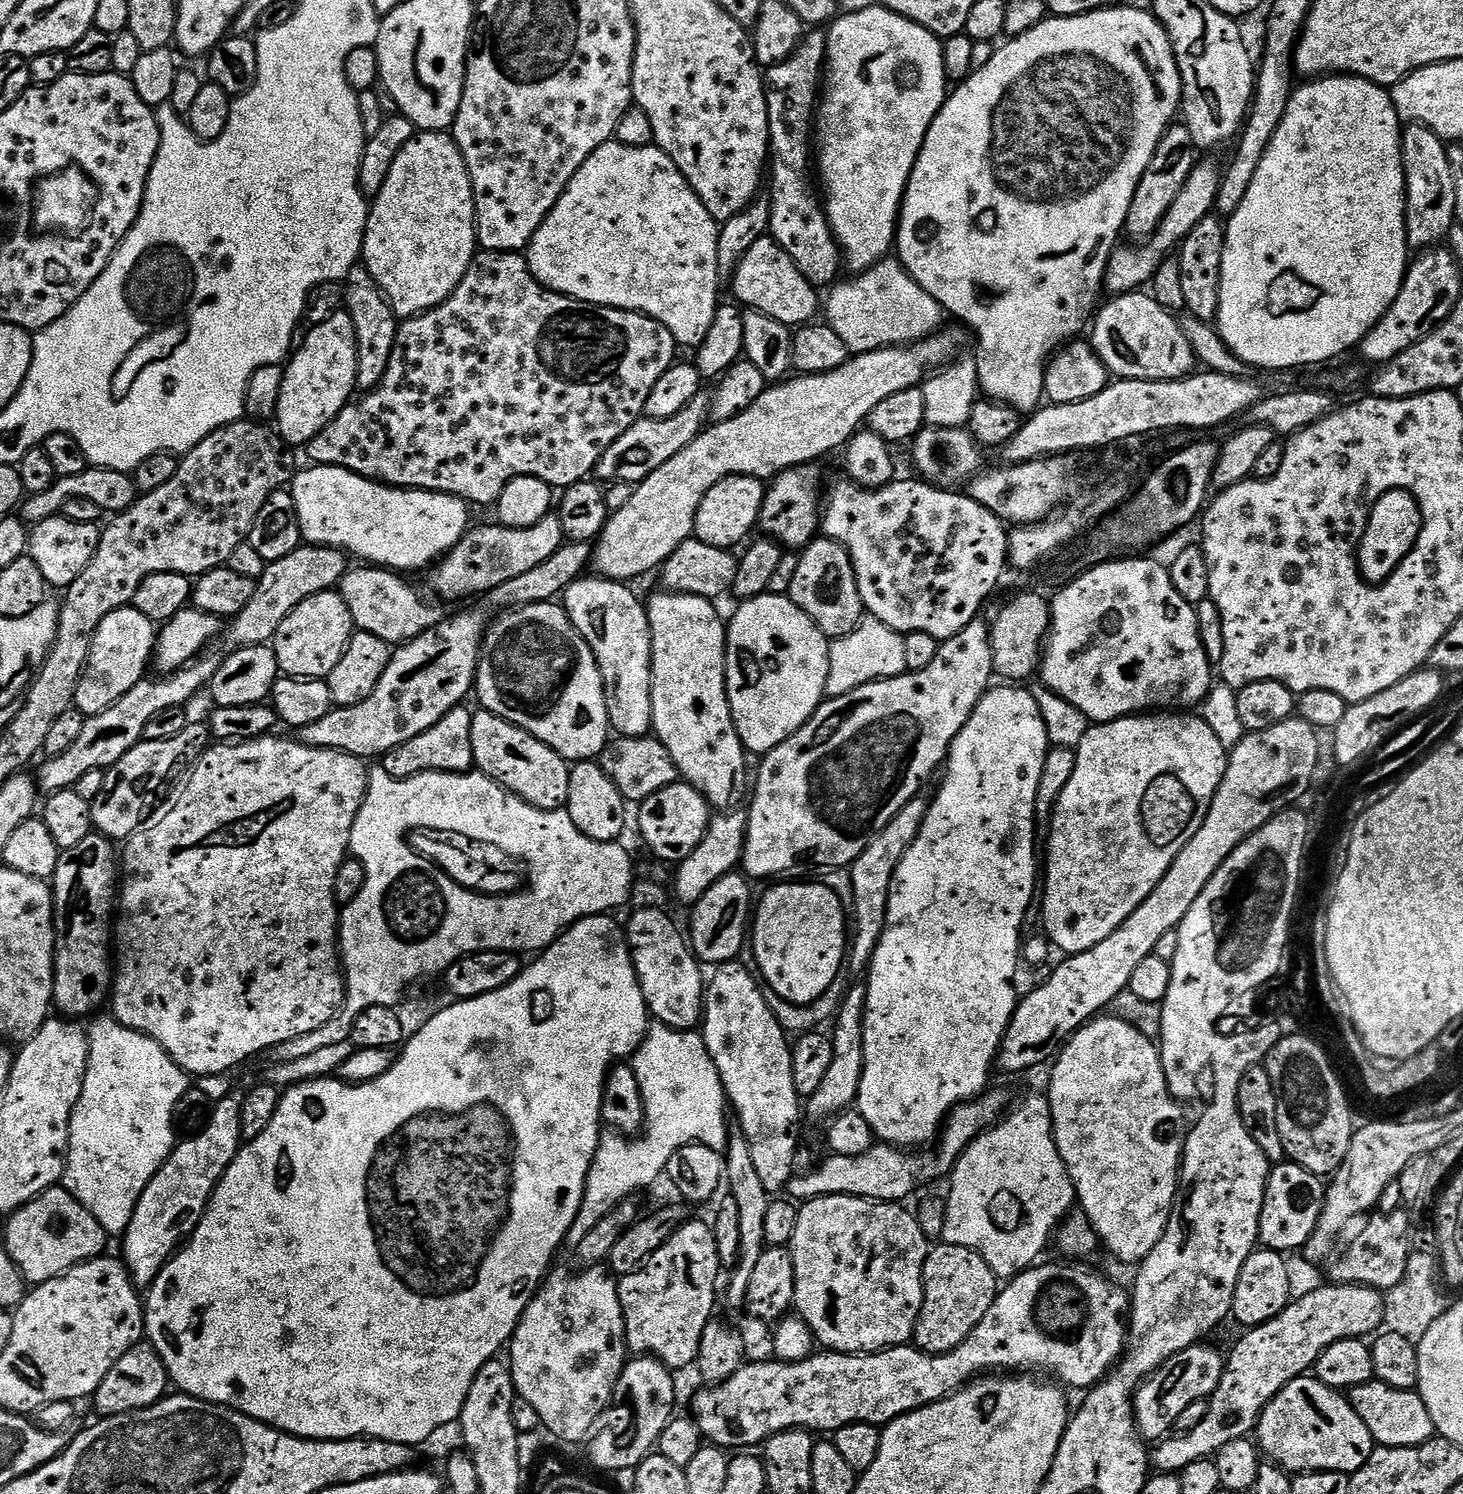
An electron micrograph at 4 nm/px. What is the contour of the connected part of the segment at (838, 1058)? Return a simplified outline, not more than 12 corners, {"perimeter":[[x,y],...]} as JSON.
{"perimeter":[[867,987],[844,996],[830,1031],[834,1058],[806,1112],[853,1107],[864,1069]]}

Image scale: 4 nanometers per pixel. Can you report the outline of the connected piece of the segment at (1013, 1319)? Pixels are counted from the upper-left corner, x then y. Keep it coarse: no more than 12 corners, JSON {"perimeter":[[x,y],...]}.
{"perimeter":[[1084,1262],[1012,1277],[954,1350],[745,1363],[709,1445],[891,1425],[1001,1370],[1091,1389],[1130,1296]]}

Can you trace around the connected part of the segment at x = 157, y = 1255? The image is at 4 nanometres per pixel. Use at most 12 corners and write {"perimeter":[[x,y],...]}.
{"perimeter":[[239,1095],[177,1143],[122,1237],[137,1289],[192,1235],[240,1151]]}

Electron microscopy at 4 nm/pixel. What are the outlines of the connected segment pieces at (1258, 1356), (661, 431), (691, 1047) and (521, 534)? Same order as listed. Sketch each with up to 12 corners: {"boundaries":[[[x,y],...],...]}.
{"boundaries":[[[1328,1282],[1227,1353],[1194,1430],[1150,1452],[1178,1474],[1251,1437],[1330,1345],[1371,1337],[1379,1288]],[[709,393],[674,418],[637,420],[596,464],[633,486],[704,431]],[[653,1023],[630,1063],[635,1138],[601,1135],[572,1250],[682,1146],[728,1147],[730,1112],[699,1031]],[[469,527],[431,569],[441,601],[483,597],[565,543],[529,528]]]}

